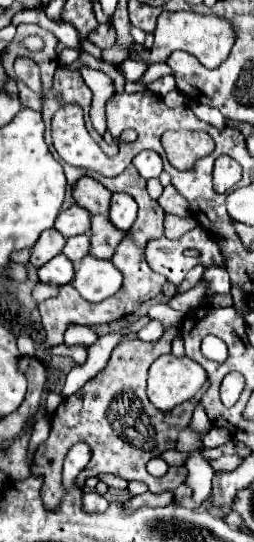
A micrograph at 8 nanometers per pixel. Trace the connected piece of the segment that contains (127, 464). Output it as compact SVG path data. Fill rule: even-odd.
M180 325L168 329L158 341L152 343L140 339L122 341L112 351L106 367L96 377L92 377L80 391L76 391L60 403L60 407L52 415L50 437L38 447L32 463L34 477L44 475L40 495L46 509L56 511L56 507L62 503L66 495L66 487L62 483L62 463L70 447L76 443L86 443L92 449L90 463L86 465L86 469L80 471L80 475L74 481L74 485L80 489L84 487L84 481L88 477L94 477L98 473L114 473L126 481L144 481L152 493L174 491L178 485L186 481L184 467L168 469L168 473L160 479L150 477L146 471L146 453L164 453L166 449L174 449L178 433L188 427L194 413L192 401L184 401L170 411L160 411L146 397L148 367L156 357L170 353L170 343L176 335L180 335Z

